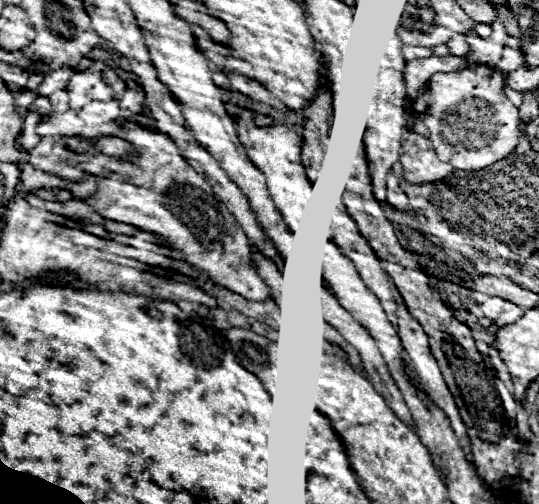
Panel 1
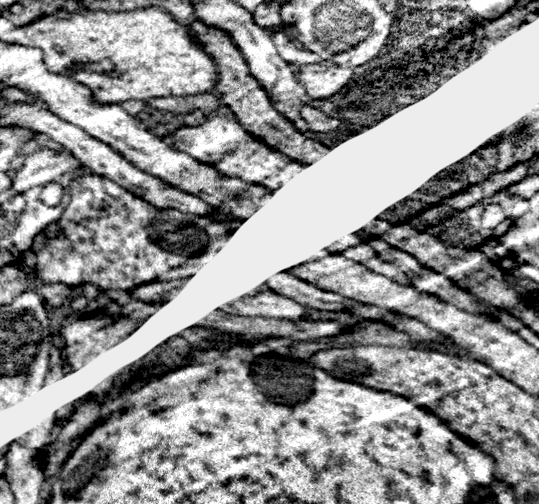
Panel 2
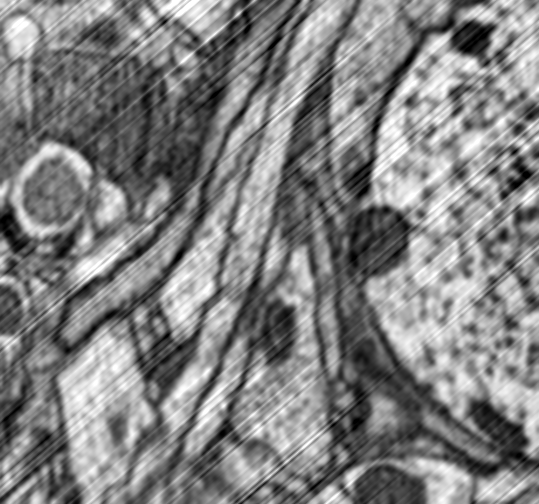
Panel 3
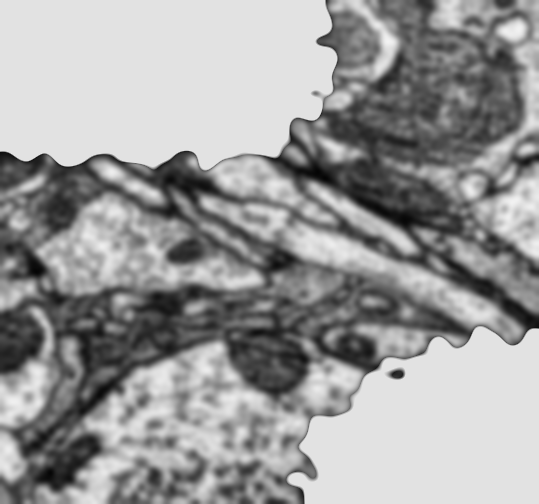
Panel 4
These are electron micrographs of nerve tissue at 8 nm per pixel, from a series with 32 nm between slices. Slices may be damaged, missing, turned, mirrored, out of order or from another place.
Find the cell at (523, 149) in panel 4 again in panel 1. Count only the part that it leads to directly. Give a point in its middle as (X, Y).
(491, 287)

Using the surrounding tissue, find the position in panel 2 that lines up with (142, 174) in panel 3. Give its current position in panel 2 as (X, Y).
(344, 109)

